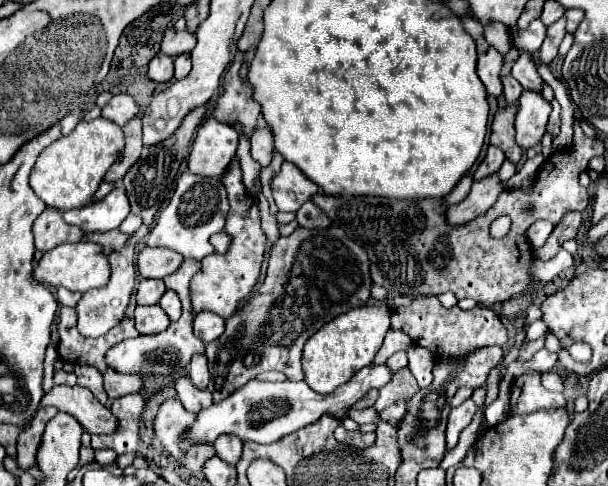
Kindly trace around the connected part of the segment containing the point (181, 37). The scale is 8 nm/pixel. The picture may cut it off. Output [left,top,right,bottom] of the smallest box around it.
[161,29,195,57]

